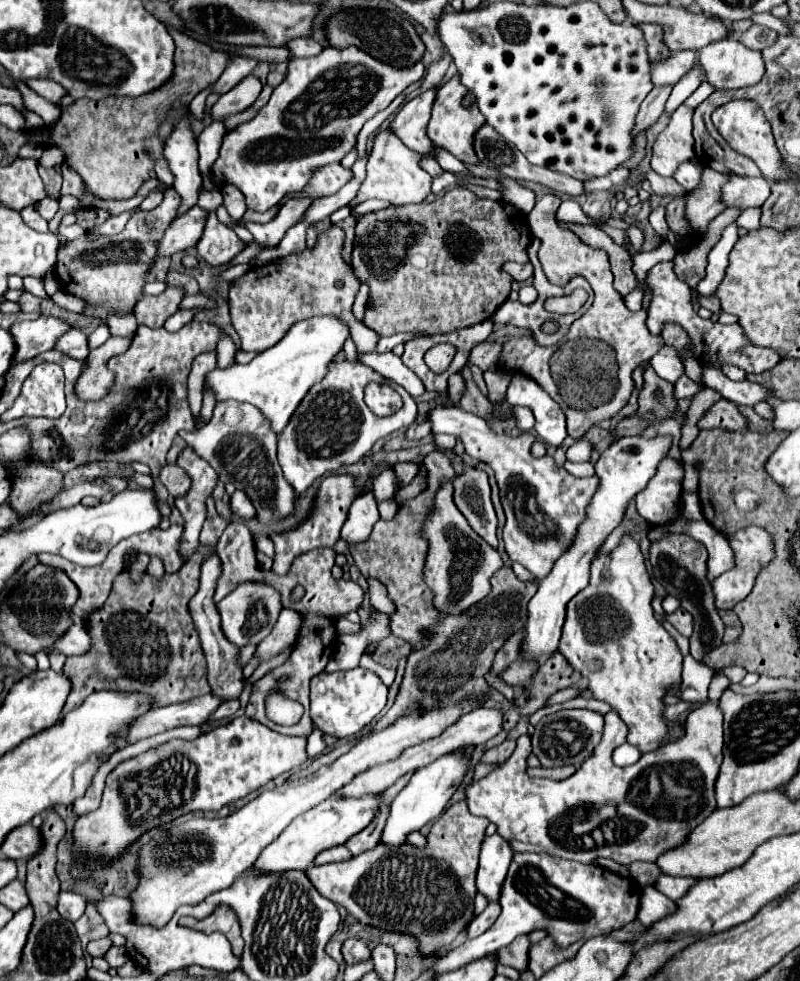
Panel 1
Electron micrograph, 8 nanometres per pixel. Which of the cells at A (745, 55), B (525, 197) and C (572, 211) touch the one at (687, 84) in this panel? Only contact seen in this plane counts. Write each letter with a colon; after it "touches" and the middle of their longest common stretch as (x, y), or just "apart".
A: touches (701, 69)
B: apart
C: apart

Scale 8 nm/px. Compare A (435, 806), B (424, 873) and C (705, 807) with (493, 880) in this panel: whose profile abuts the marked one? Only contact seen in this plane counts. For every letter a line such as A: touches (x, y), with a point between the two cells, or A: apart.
A: apart
B: touches (477, 864)
C: touches (506, 840)

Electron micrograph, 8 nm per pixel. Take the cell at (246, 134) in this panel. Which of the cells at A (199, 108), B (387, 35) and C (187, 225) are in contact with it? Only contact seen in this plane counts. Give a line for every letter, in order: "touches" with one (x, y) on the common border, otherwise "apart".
A: apart
B: touches (374, 57)
C: apart

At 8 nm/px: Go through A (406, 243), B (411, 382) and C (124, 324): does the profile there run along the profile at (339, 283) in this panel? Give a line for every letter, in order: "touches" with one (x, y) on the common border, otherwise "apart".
A: touches (370, 328)
B: touches (365, 352)
C: apart

